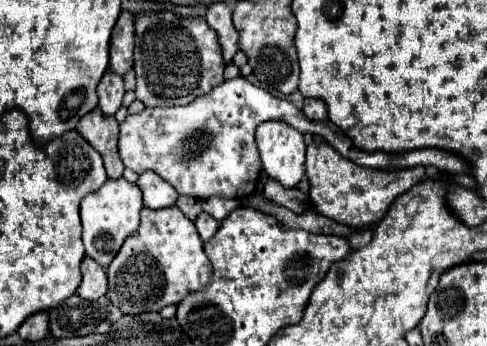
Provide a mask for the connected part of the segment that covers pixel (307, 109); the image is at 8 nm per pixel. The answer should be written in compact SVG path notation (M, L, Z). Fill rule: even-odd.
M305 98L303 112L311 120L327 120L327 106L319 98Z

